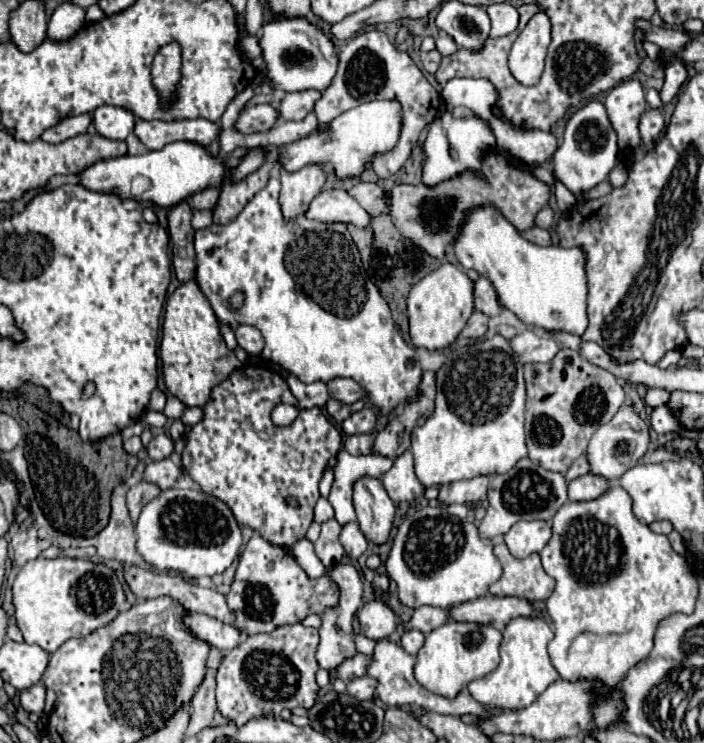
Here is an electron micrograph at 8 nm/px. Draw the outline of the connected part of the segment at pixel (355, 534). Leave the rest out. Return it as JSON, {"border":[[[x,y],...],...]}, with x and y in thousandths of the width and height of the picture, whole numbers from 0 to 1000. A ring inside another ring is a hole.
{"border":[[[499,701],[499,704],[487,707],[484,734],[490,736],[490,742],[493,742],[493,747],[496,747],[499,752],[507,752],[510,747],[516,747],[516,744],[521,742],[521,725],[518,725],[518,720],[513,717],[507,701]]]}

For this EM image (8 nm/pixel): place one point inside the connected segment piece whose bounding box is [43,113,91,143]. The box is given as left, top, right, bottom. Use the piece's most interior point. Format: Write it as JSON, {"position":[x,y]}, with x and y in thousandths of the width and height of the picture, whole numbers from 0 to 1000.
{"position":[99,170]}

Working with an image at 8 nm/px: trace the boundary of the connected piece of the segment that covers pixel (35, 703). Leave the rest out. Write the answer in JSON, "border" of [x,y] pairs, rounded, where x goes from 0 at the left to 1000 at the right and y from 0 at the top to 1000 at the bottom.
{"border":[[[58,919],[33,927],[27,933],[27,946],[38,960],[61,960],[61,949],[64,949],[64,925]]]}

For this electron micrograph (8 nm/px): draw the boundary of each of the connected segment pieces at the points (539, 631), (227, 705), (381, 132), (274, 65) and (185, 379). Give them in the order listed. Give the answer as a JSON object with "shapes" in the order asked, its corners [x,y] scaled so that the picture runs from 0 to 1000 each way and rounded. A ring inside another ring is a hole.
{"shapes":[[[[734,830],[726,833],[714,849],[712,863],[712,892],[695,908],[675,914],[663,922],[663,930],[689,952],[712,952],[712,954],[746,954],[774,930],[786,917],[794,914],[788,898],[783,895],[777,865],[786,860],[786,847],[774,833],[766,830]]],[[[428,838],[393,844],[385,852],[354,855],[331,876],[325,876],[308,903],[308,952],[317,965],[345,976],[359,965],[374,965],[388,960],[391,965],[399,954],[416,952],[445,952],[450,938],[447,919],[447,876],[453,865],[453,852],[445,844]]],[[[564,136],[516,139],[487,152],[470,166],[470,171],[464,174],[467,190],[459,190],[456,179],[433,184],[422,192],[408,195],[408,203],[405,209],[396,211],[396,217],[408,230],[422,230],[436,219],[470,219],[482,241],[504,238],[513,236],[530,206],[544,206],[561,198],[567,187],[567,171],[570,171],[570,141]]],[[[385,26],[374,34],[374,47],[368,52],[368,61],[374,63],[374,77],[379,82],[379,93],[374,104],[371,98],[365,106],[379,112],[385,106],[385,114],[391,120],[396,117],[445,117],[445,120],[462,120],[479,96],[479,71],[470,58],[470,50],[456,42],[447,34],[439,34],[436,26]]],[[[277,376],[260,381],[240,397],[226,475],[232,489],[232,513],[240,529],[266,548],[288,548],[297,537],[300,524],[342,491],[342,486],[337,486],[334,475],[311,451],[305,419],[280,386]]]]}

